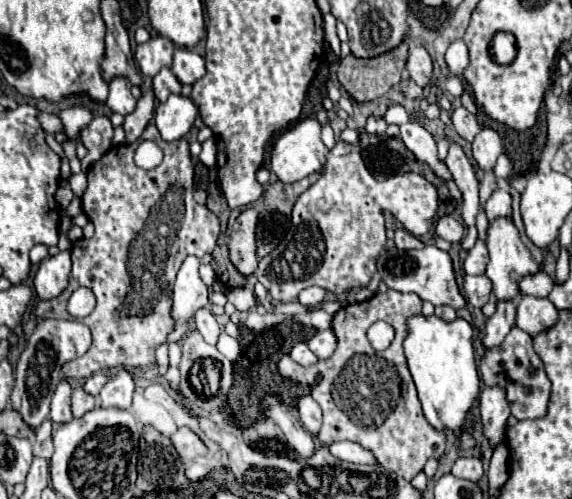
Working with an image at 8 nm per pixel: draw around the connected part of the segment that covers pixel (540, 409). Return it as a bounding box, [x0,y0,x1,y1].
[480,327,550,421]

